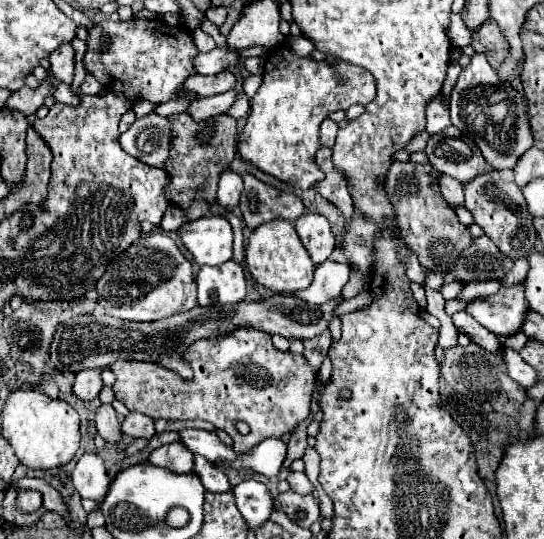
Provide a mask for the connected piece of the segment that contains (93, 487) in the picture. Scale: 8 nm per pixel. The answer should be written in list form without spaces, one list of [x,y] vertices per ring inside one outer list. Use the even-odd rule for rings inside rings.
[[[85,453],[73,469],[73,485],[81,497],[101,501],[109,491],[109,475],[99,455]]]

